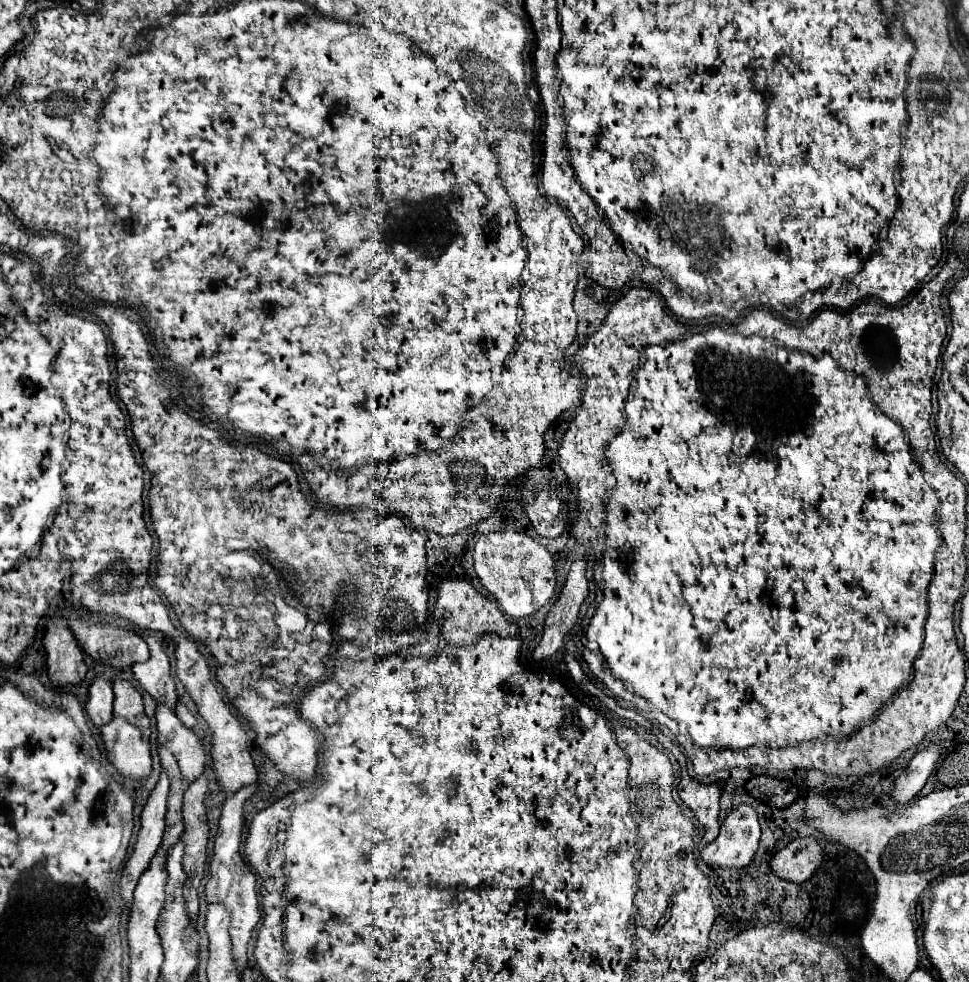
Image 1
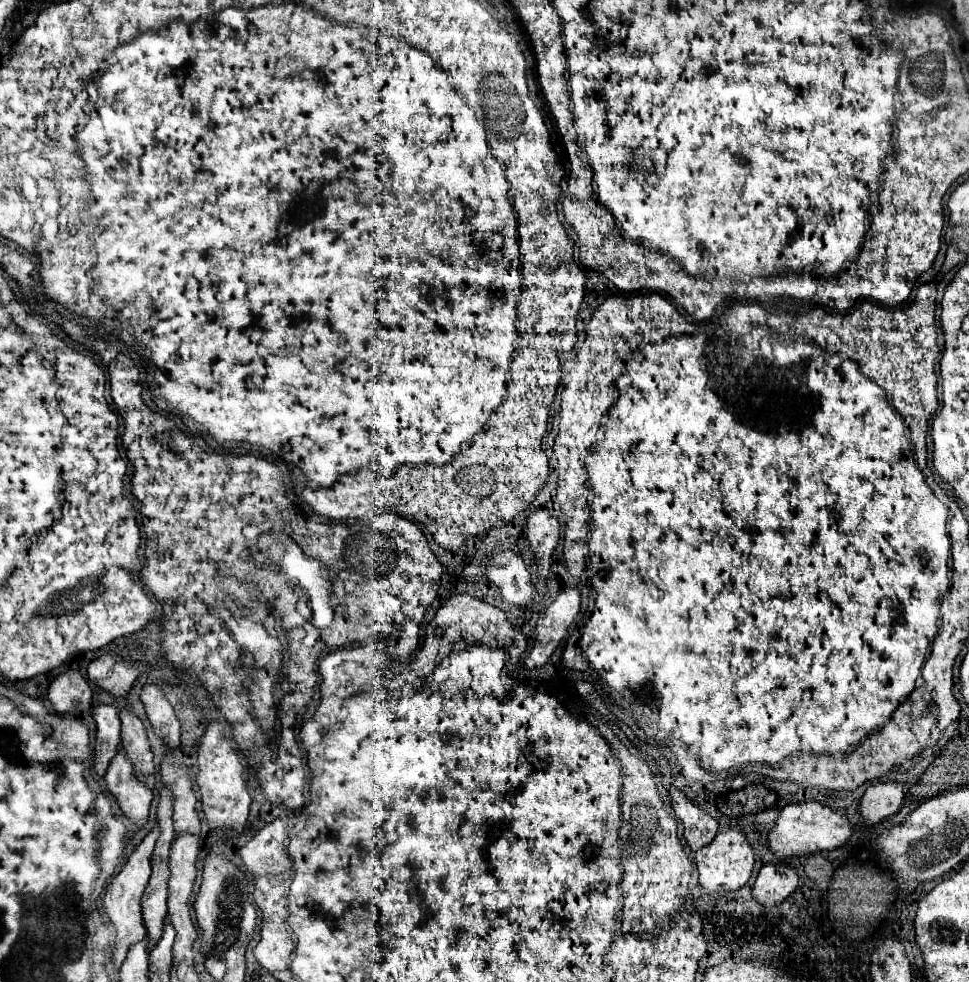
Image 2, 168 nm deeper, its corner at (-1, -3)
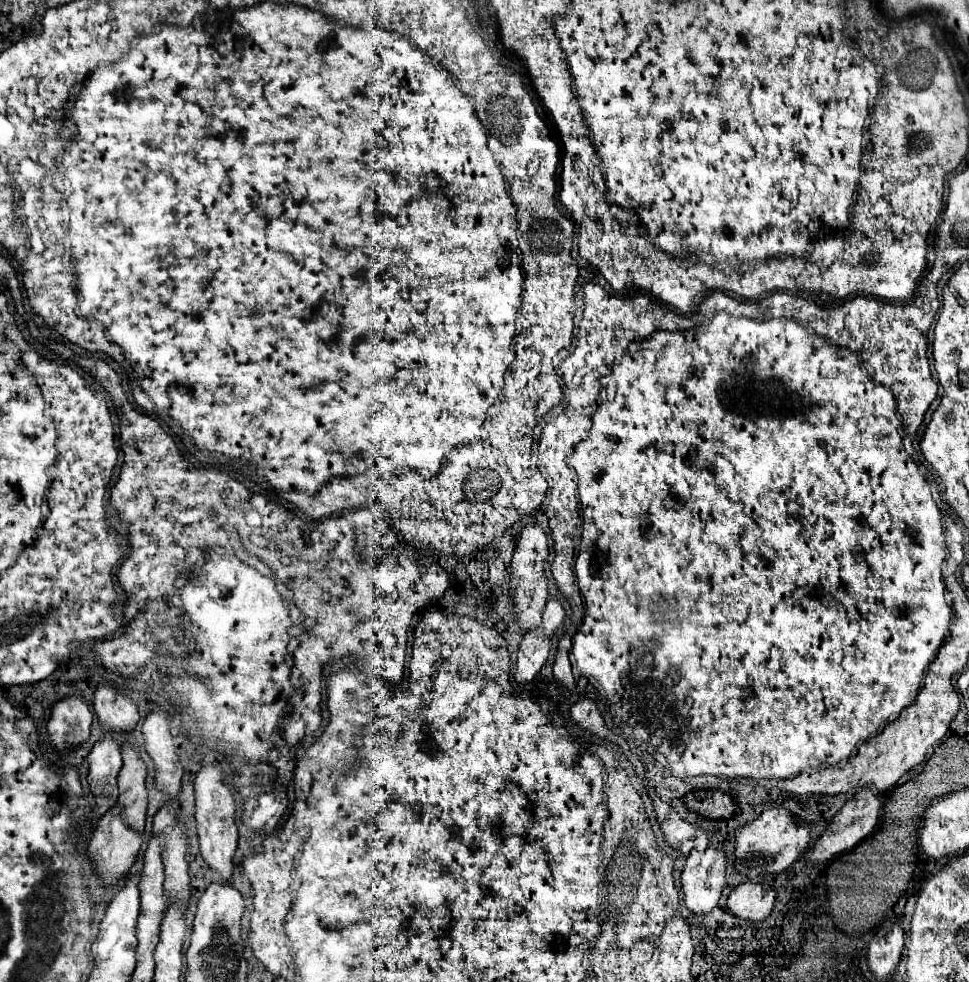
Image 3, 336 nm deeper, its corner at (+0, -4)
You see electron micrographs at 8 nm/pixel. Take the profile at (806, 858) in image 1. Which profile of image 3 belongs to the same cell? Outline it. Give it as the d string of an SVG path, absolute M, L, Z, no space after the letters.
M742 883L734 887L726 901L726 909L740 919L762 921L770 915L776 901L776 893L766 883Z

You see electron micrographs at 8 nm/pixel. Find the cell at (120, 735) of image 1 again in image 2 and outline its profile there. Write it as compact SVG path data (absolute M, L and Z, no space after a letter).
M119 744L119 750L103 778L109 792L117 798L121 810L137 826L143 826L149 816L153 792L145 782L139 782L139 778L135 778L135 770L127 762L127 754L123 754L123 744Z

